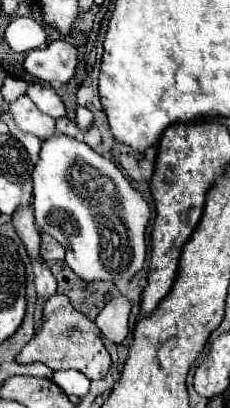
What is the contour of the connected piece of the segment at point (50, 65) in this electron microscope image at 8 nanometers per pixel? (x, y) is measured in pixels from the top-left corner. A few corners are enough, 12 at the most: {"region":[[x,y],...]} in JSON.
{"region":[[55,39],[47,51],[31,51],[25,69],[41,81],[73,77],[77,49]]}

